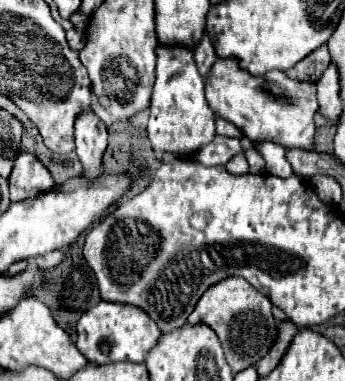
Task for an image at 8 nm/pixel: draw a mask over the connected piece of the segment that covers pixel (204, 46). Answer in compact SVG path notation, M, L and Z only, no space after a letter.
M205 32L205 34L201 36L201 40L195 44L193 52L195 52L195 62L197 62L197 66L199 66L199 72L201 72L201 76L205 78L207 72L209 72L209 68L211 68L213 62L217 60L215 50L211 48L211 40L207 40L207 32Z

